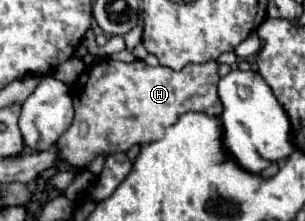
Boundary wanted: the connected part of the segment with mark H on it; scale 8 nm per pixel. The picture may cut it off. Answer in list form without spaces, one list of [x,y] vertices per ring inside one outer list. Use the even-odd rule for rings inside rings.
[[[101,60],[71,86],[75,120],[55,144],[59,158],[71,168],[83,170],[97,156],[127,152],[135,144],[149,144],[163,138],[165,128],[177,122],[181,114],[203,112],[219,116],[223,106],[217,96],[217,82],[217,62],[189,64],[181,70],[173,70],[167,66],[153,68],[143,60]]]

